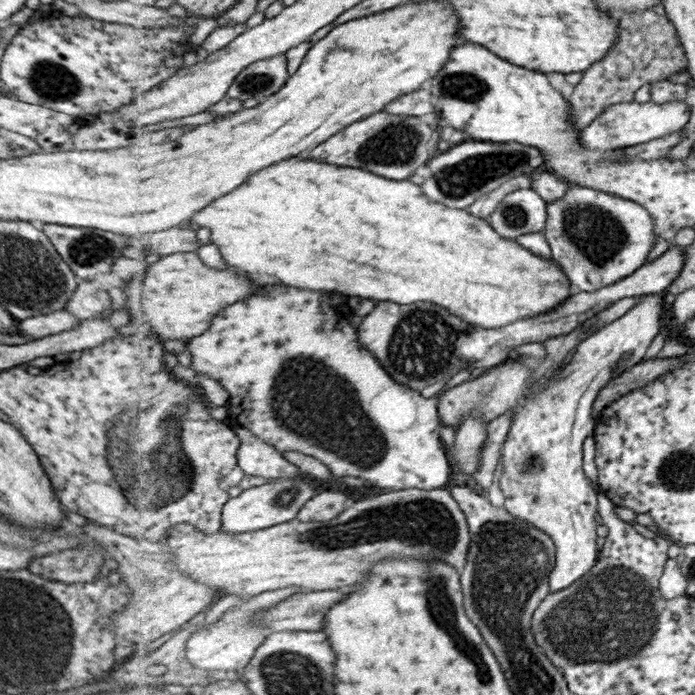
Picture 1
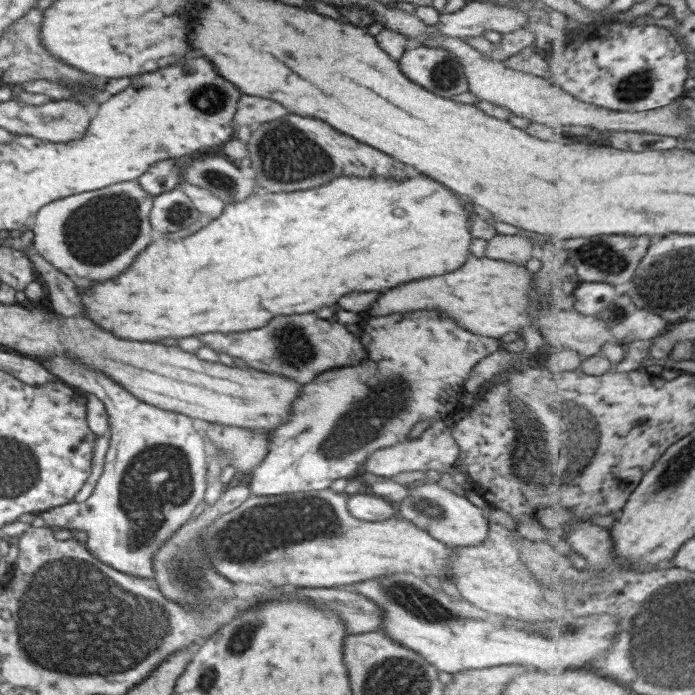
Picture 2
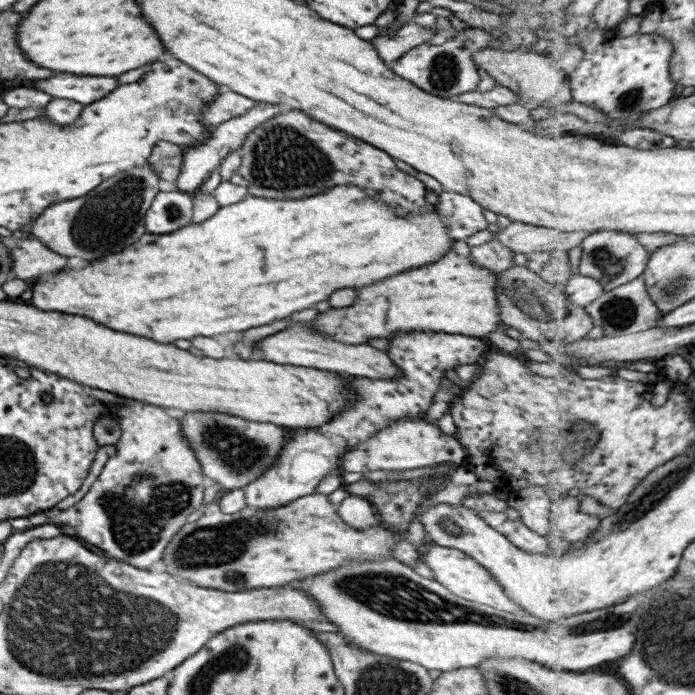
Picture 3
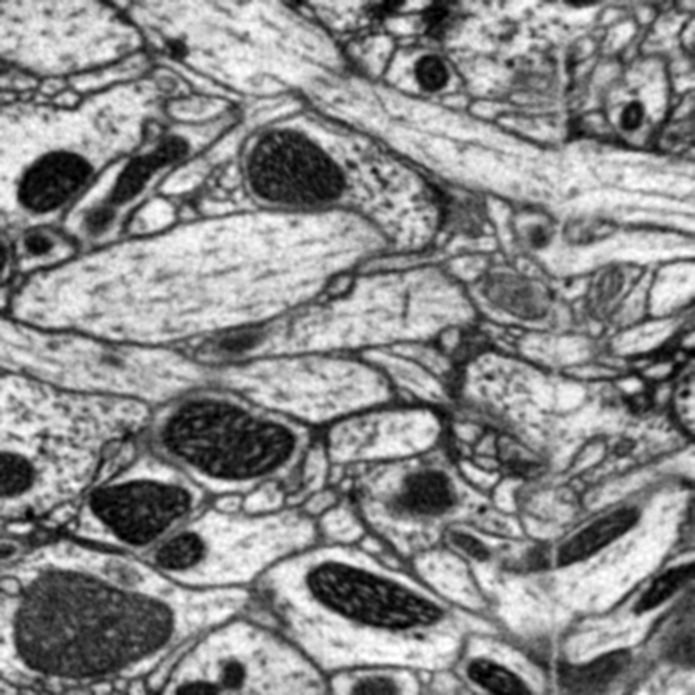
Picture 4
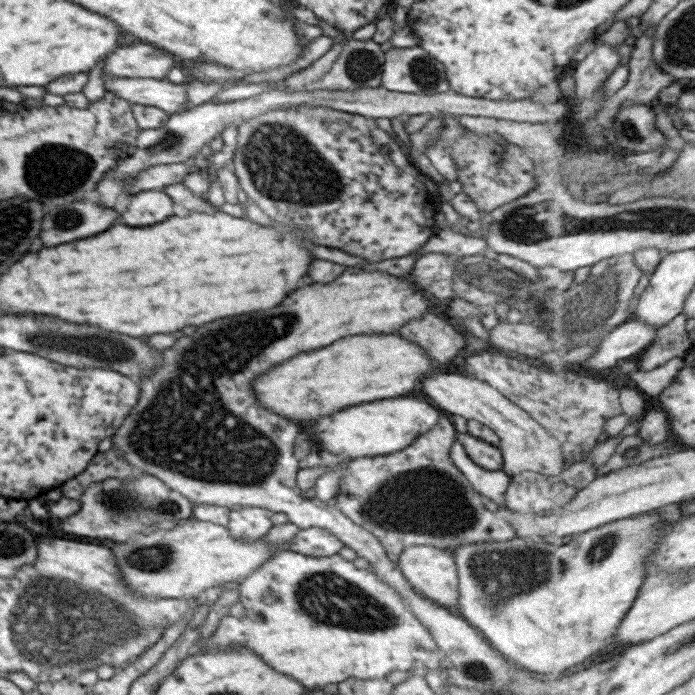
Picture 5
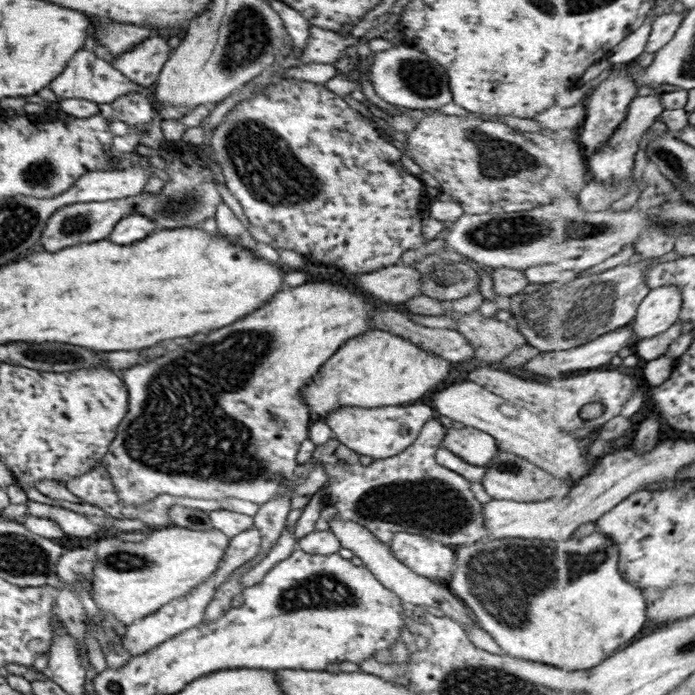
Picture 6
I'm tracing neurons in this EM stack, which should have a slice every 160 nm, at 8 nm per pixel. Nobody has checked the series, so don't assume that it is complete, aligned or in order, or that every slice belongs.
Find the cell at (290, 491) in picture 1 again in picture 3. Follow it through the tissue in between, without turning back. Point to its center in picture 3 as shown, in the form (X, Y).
(639, 548)

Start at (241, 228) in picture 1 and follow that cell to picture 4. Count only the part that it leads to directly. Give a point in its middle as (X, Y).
(229, 272)

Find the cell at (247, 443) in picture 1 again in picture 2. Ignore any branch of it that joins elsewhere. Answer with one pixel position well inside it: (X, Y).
(435, 450)

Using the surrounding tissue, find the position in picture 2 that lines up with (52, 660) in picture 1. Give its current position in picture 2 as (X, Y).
(646, 656)

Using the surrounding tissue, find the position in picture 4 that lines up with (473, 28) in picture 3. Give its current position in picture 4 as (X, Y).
(467, 27)

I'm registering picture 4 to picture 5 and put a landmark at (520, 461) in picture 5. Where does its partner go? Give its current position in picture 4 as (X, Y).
(515, 459)

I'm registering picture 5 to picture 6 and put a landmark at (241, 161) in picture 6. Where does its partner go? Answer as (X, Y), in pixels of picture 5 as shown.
(251, 158)

